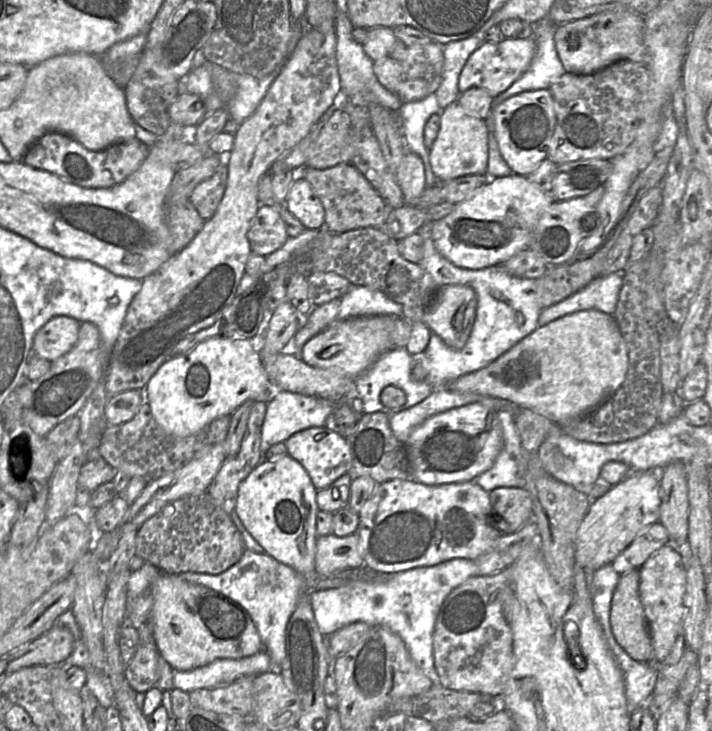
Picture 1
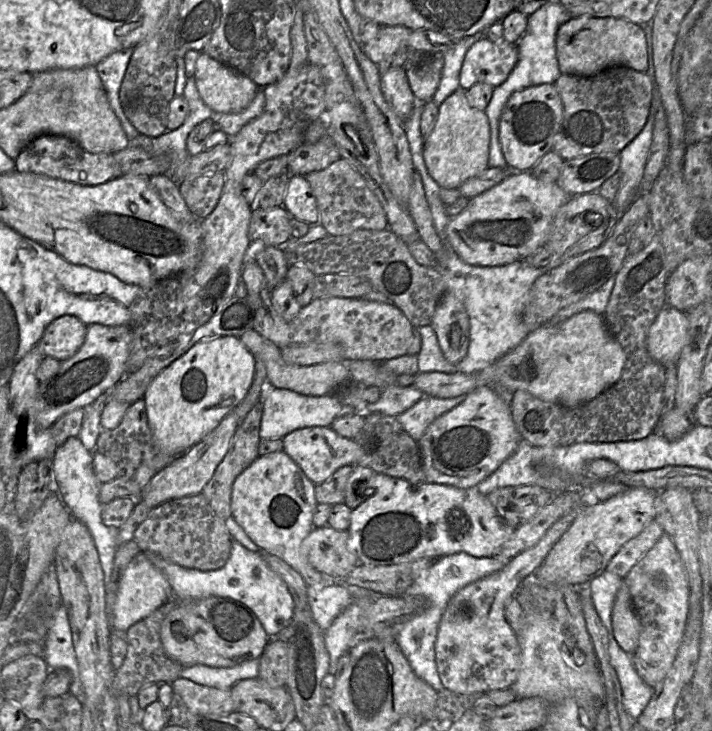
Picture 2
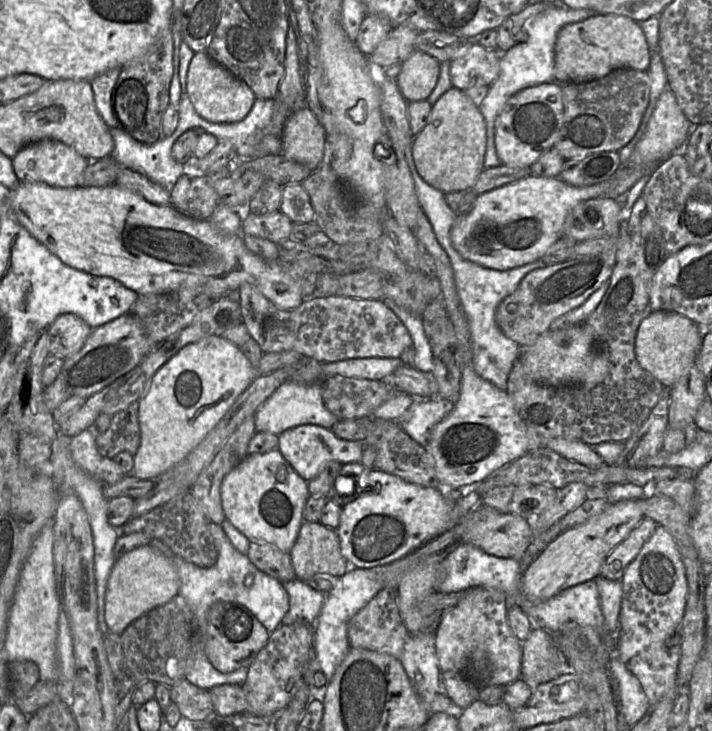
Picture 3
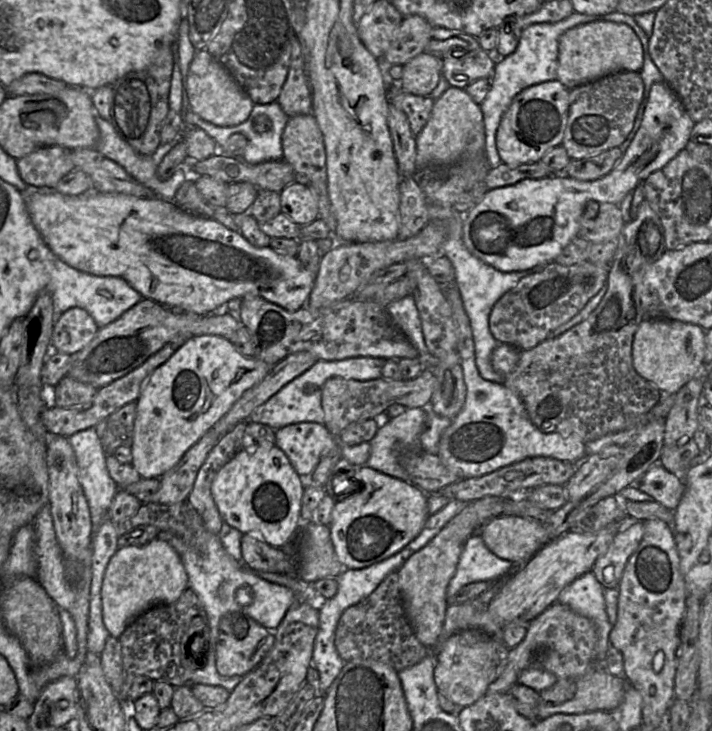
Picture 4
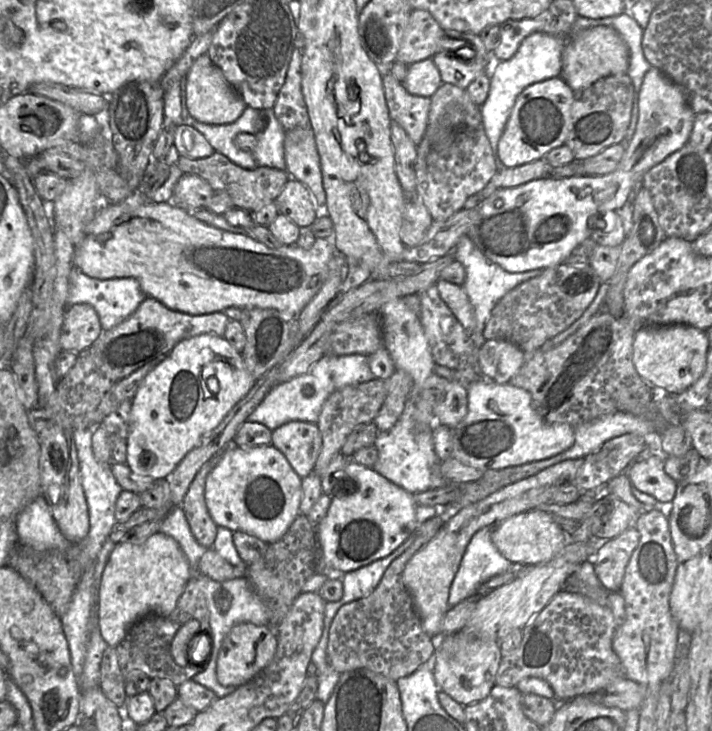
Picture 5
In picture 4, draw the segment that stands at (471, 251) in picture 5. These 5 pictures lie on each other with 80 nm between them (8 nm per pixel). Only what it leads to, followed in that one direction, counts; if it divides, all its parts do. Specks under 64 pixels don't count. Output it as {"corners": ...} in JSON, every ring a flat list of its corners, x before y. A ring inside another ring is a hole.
{"corners":[[427,202,430,220,442,220,446,223,447,238,443,245,442,253,452,263,455,270,455,286,458,289,465,312,470,320,474,347,475,363,480,376,490,382,504,384,505,377,497,373,491,364,491,354,499,345,489,329,489,317,494,304,509,290,514,288,518,282,531,274,541,272,547,264,539,264,523,271,502,272,486,264,471,254,463,241,463,215,452,208]]}

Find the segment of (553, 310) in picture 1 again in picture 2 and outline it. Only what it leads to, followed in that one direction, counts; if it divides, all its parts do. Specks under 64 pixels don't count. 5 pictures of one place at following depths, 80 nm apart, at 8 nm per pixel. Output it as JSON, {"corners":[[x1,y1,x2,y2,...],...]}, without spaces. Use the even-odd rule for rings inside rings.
{"corners":[[615,276,610,277,601,287,583,298,582,300,573,303,559,310,545,325,559,324,573,315,583,312,592,311,598,314,604,314,607,307,610,295,615,285]]}

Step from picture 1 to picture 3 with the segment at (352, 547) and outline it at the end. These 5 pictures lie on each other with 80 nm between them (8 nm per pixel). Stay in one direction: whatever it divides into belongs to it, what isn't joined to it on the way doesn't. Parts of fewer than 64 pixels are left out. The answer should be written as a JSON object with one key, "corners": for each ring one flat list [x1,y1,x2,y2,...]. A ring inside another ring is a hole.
{"corners":[[303,522,290,557,298,580,307,581,316,574,339,578,351,567,341,554,334,529,320,522]]}

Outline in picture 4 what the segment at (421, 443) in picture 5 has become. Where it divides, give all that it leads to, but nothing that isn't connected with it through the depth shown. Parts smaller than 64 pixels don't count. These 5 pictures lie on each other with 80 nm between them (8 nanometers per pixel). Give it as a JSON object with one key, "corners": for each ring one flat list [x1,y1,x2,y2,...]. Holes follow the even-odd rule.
{"corners":[[406,408,400,415,383,419,376,435,369,442,370,456,365,466,399,480,410,482,407,472,398,462,399,445,419,444,426,423,425,408]]}

